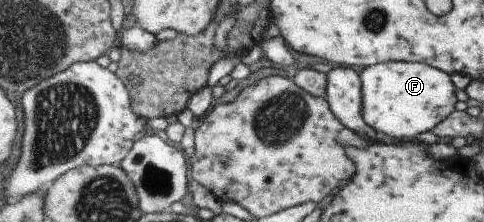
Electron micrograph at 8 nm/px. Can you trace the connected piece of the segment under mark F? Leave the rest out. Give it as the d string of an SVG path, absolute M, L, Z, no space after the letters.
M393 61L362 70L363 116L367 124L392 137L415 138L439 126L457 109L458 90L450 73L430 64Z

